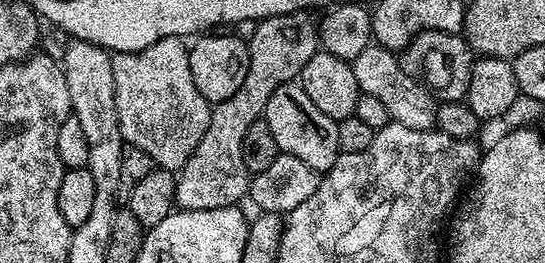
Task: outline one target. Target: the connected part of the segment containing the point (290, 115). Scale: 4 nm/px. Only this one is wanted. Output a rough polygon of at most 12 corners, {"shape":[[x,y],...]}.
{"shape":[[280,86],[264,113],[279,153],[319,174],[340,155],[338,121]]}

